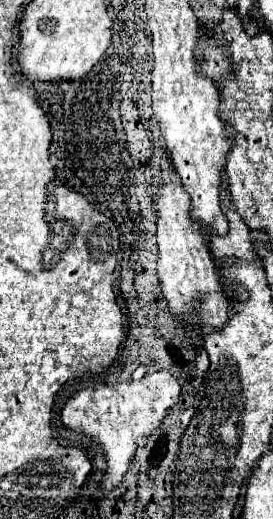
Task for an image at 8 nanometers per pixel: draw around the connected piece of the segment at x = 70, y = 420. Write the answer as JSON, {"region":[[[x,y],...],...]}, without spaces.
{"region":[[[158,370],[144,374],[140,380],[84,388],[74,392],[66,400],[62,408],[64,426],[94,436],[104,448],[108,468],[106,476],[102,478],[102,488],[112,490],[120,484],[124,472],[128,470],[130,458],[136,452],[136,440],[140,436],[148,436],[152,430],[160,426],[160,422],[166,416],[166,410],[178,402],[178,396],[180,396],[178,380],[170,374],[170,370]]]}

